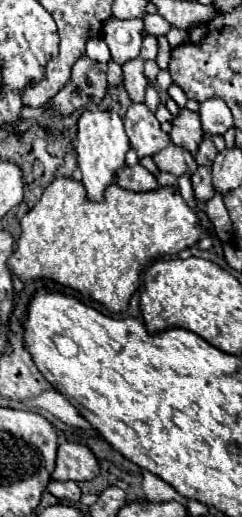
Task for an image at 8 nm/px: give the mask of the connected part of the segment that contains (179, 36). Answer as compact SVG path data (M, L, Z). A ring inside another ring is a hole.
M170 27L170 31L168 31L166 37L168 37L168 43L170 43L172 49L174 49L176 45L188 41L188 33L186 33L184 29L178 29L178 27Z

